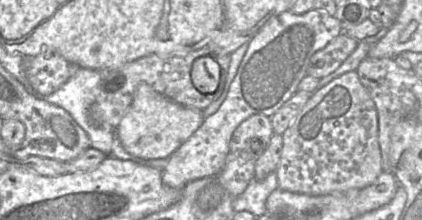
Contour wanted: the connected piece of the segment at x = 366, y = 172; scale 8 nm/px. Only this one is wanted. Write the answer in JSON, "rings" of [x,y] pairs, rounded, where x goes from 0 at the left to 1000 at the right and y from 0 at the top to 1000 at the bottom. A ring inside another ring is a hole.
{"rings":[[[844,318],[789,359],[737,423],[732,455],[666,609],[671,673],[652,791],[659,850],[763,891],[855,859],[915,777],[898,659],[889,468]]]}

